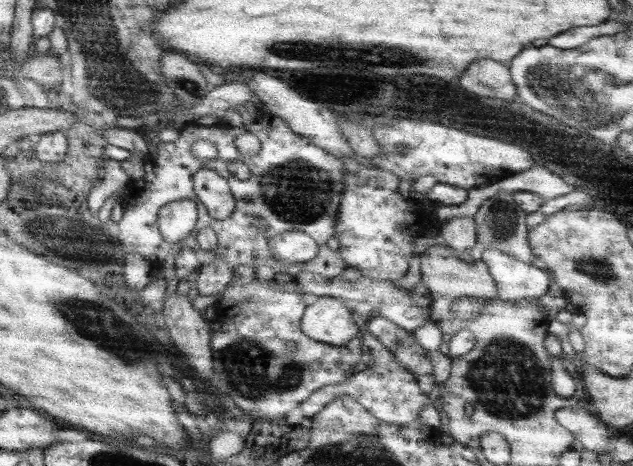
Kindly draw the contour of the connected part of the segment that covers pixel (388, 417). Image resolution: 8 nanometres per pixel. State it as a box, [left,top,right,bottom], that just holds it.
[298,302,429,425]

